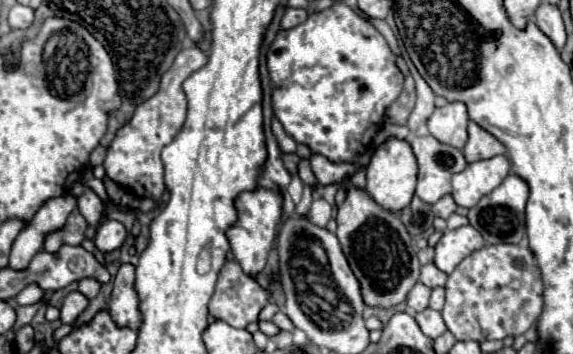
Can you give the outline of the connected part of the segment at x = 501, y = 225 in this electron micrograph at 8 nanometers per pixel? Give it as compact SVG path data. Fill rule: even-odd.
M508 175L490 195L482 197L468 213L470 225L484 235L486 243L520 243L526 235L526 201L528 201L528 183L518 175Z

